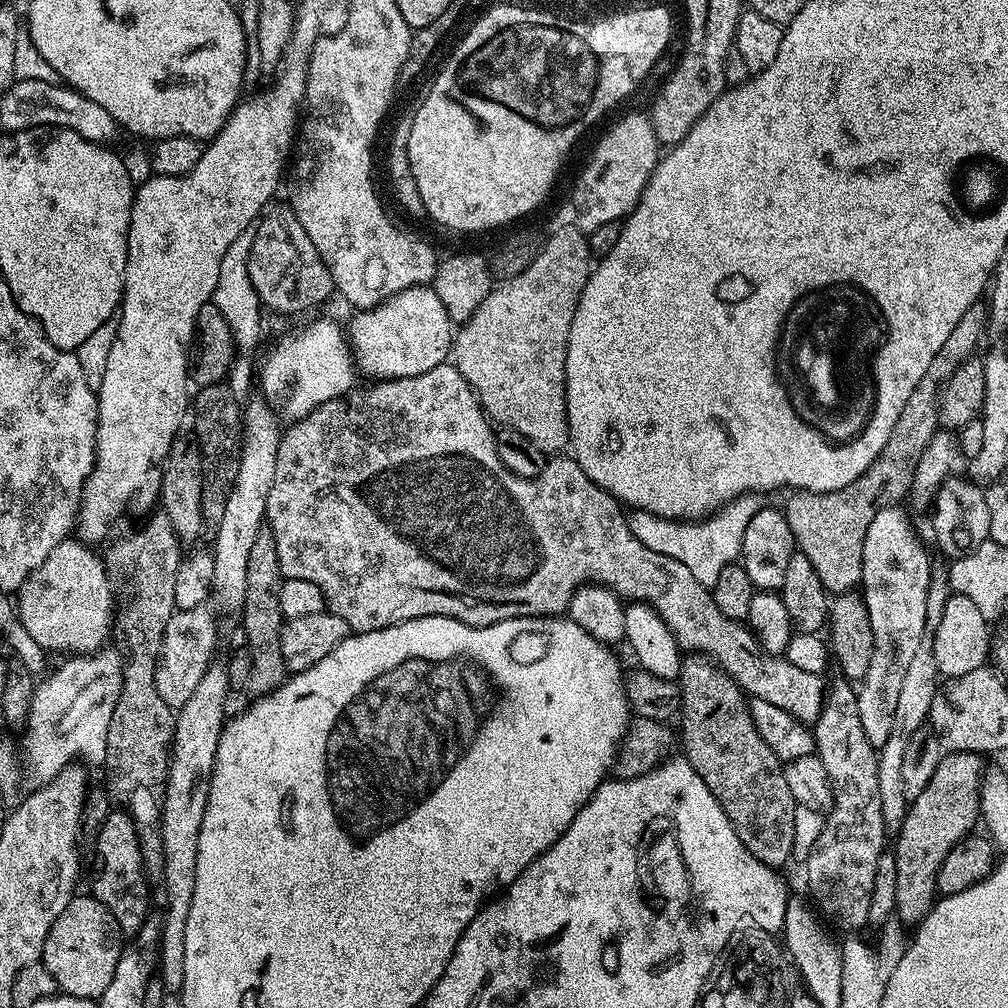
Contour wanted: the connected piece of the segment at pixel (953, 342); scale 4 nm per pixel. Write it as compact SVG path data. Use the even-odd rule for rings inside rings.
M980 302L970 305L966 314L958 318L958 326L950 330L950 338L942 342L942 350L938 350L930 366L926 366L922 382L918 382L910 398L906 398L906 406L902 406L902 414L898 414L898 422L894 422L894 430L890 430L886 446L882 446L882 450L876 453L874 462L870 462L868 469L857 480L850 482L850 486L842 486L842 490L796 490L782 504L782 511L796 539L797 549L806 554L806 558L810 558L810 566L818 570L818 578L822 578L825 592L851 592L860 584L862 546L866 542L866 530L870 530L870 522L874 522L874 514L878 514L878 510L883 508L899 505L900 499L909 495L918 458L938 431L940 389L944 387L950 374L954 374L957 366L975 353L972 351L980 344L984 324L986 328L989 323L989 309L982 305Z

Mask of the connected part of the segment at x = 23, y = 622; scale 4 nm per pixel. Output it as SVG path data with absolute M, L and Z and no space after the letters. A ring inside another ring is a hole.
M69 538L58 542L58 546L54 546L54 550L50 550L50 554L46 554L46 562L42 562L42 566L38 566L38 570L34 570L26 578L26 582L18 590L18 595L14 600L14 608L18 613L19 627L30 634L34 641L38 642L38 645L49 653L53 652L68 652L64 654L75 654L78 656L87 656L93 652L99 652L101 648L105 647L109 643L108 635L111 637L114 632L114 604L112 608L112 596L114 600L114 585L110 579L110 574L104 568L104 561L101 553L95 547L89 546L79 538Z

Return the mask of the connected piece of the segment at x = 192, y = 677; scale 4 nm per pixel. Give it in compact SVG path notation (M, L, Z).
M205 606L194 610L178 610L166 622L166 634L162 638L160 661L156 664L156 685L158 694L162 694L162 702L174 710L179 710L190 699L190 694L197 689L198 682L206 674L206 670L214 663L212 655L216 652L216 620L212 617L213 609Z

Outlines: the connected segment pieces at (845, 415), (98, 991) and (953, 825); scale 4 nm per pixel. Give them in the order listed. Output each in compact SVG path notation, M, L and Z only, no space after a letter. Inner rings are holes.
M856 280L812 284L812 288L804 288L804 292L796 292L796 296L788 300L788 308L784 308L780 324L776 324L776 340L772 340L772 380L776 380L776 388L780 388L780 396L784 396L784 404L792 408L792 416L796 416L828 452L856 444L856 440L868 432L868 424L876 420L876 408L880 408L880 372L876 372L876 364L880 364L880 356L884 356L888 344L892 344L892 320L888 320L884 304L880 304L864 284L856 284Z
M91 894L80 895L73 895L71 902L66 906L66 910L62 910L62 914L58 914L54 926L50 926L48 937L44 943L42 963L46 970L50 970L57 989L63 995L99 1001L100 996L106 990L106 986L110 986L110 978L114 978L114 970L118 966L122 947L122 933L114 914L110 914L110 910L106 910L106 906L102 906L102 902L98 902L96 897Z
M948 752L941 755L938 762L938 770L930 778L930 783L918 798L910 801L908 812L900 823L894 847L896 865L898 866L898 894L896 895L895 915L899 923L904 926L919 926L926 918L926 914L932 909L938 899L936 890L936 875L938 866L946 859L946 854L954 850L954 846L965 836L973 831L972 828L980 820L980 781L986 771L986 764L983 764L981 757L974 752Z

